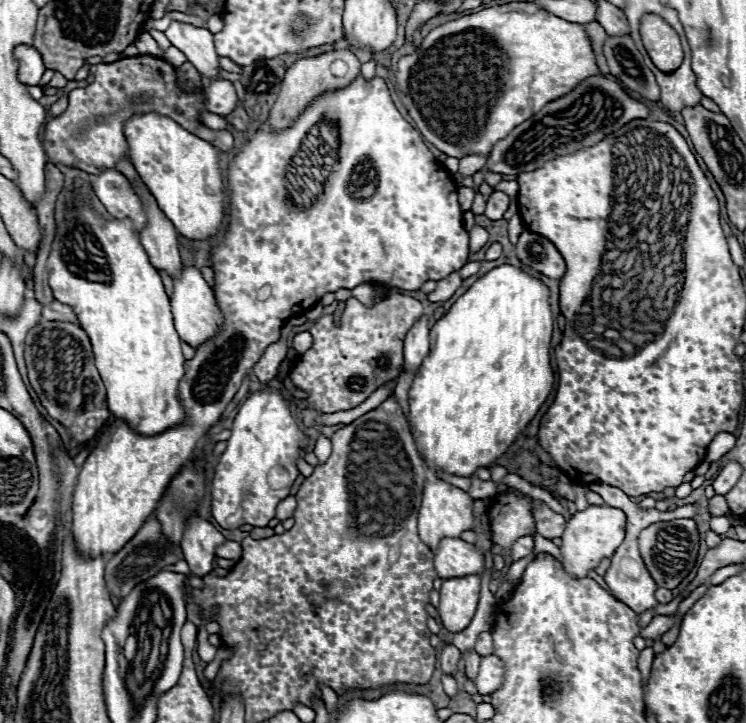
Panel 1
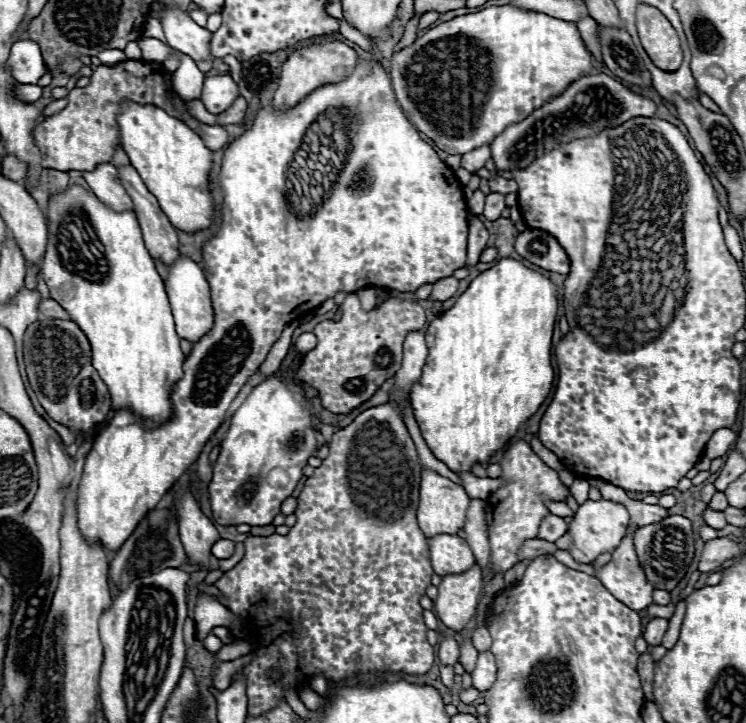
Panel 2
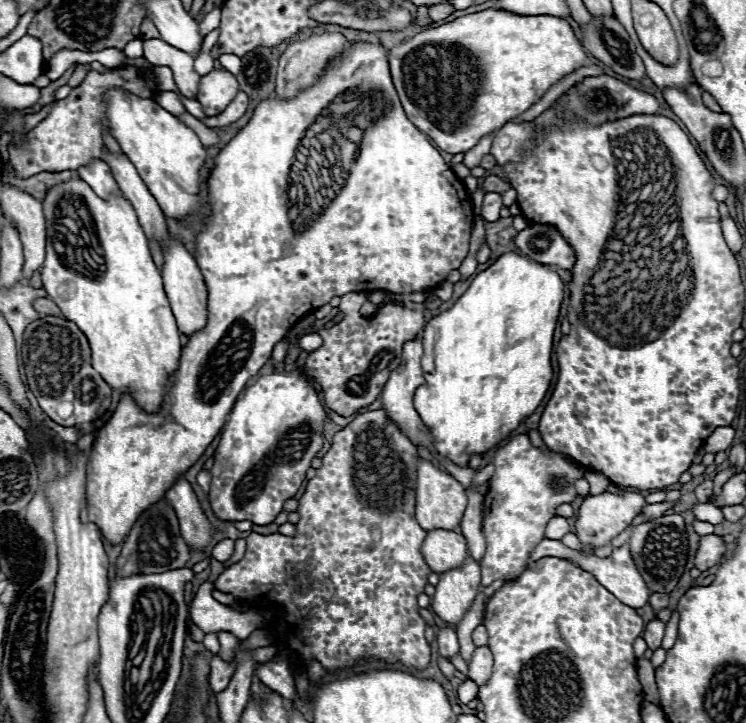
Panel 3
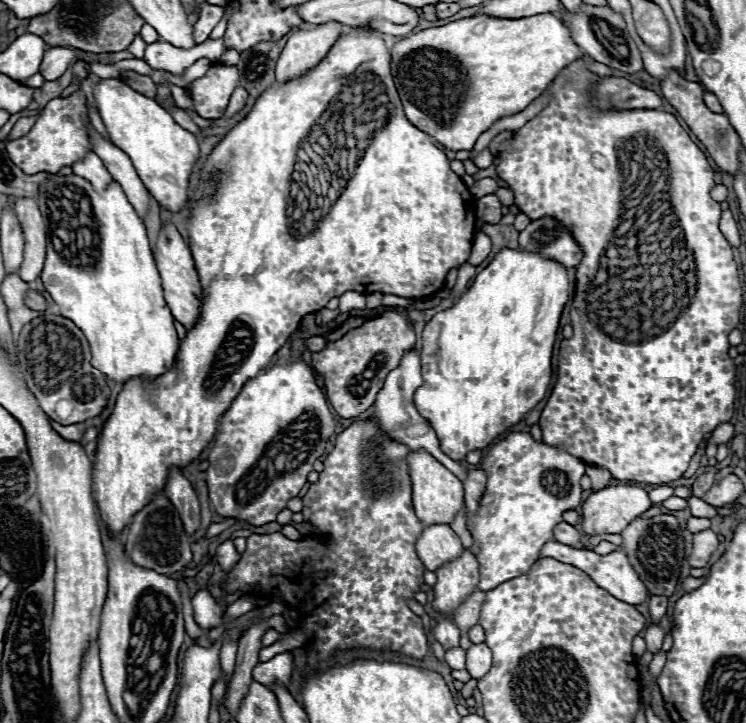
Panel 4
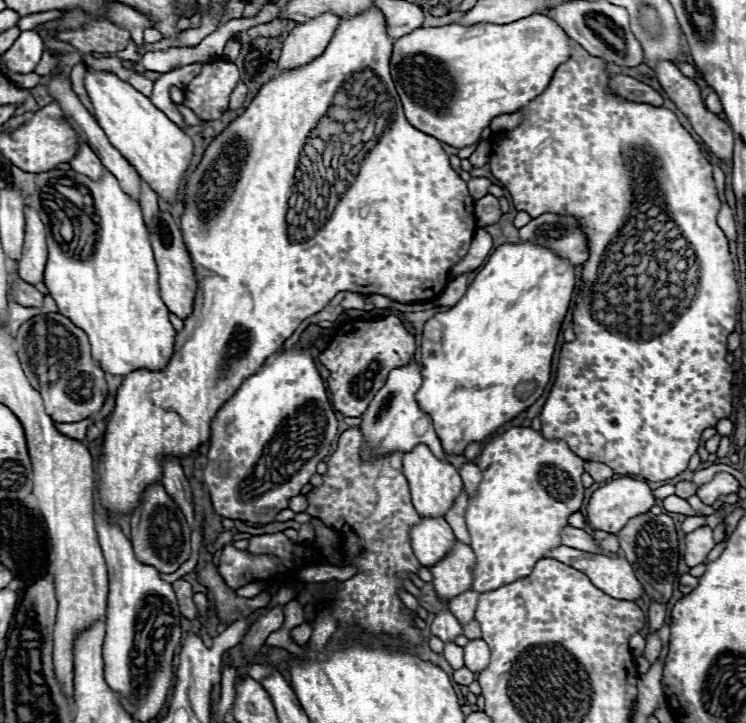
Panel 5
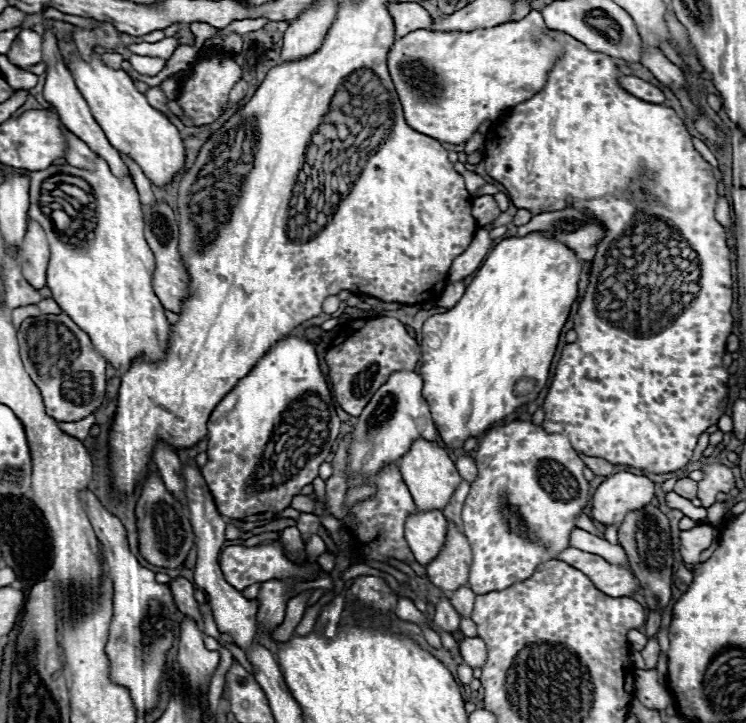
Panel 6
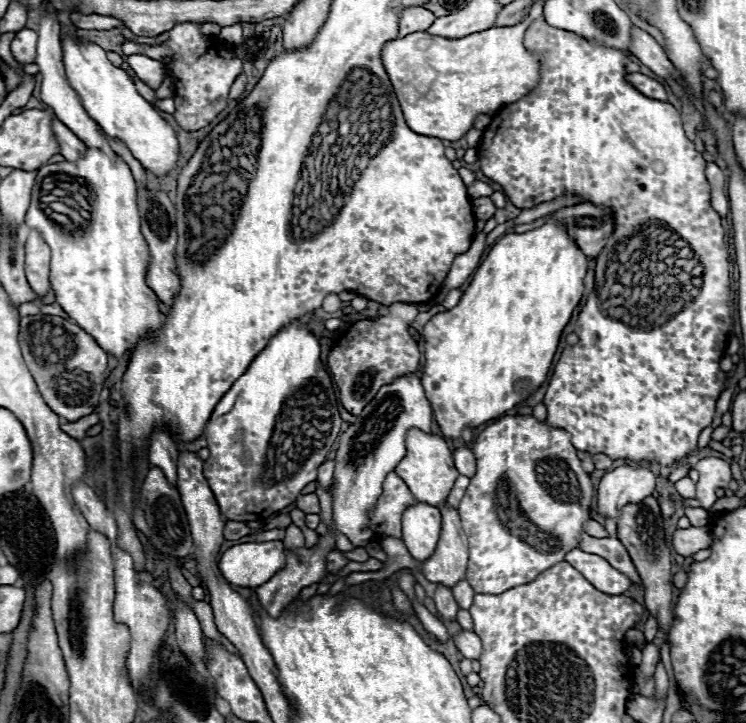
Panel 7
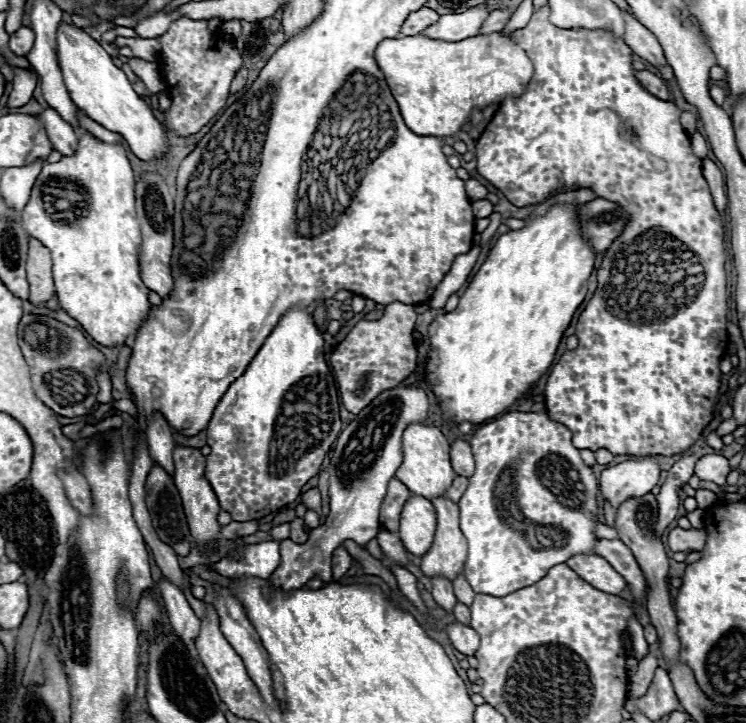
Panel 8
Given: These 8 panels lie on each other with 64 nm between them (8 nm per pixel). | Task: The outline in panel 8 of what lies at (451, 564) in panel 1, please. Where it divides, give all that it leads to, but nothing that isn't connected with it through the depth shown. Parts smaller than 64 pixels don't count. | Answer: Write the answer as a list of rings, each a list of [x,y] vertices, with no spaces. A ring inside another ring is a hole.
[[[410,494],[406,500],[402,514],[400,514],[400,528],[398,536],[406,550],[414,556],[422,556],[428,552],[434,540],[436,530],[436,512],[430,500],[424,496]]]

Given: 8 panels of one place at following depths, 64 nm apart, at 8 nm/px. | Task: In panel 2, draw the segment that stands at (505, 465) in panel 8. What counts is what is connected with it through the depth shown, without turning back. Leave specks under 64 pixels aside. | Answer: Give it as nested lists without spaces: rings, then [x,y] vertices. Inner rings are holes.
[[[518,440],[512,446],[506,448],[500,460],[502,474],[498,476],[504,480],[504,486],[500,486],[492,496],[486,500],[486,522],[488,522],[488,538],[490,538],[490,558],[488,558],[488,570],[492,576],[500,572],[508,572],[514,568],[520,558],[518,552],[524,544],[524,540],[538,538],[540,520],[548,516],[546,500],[566,500],[570,496],[570,488],[560,480],[558,470],[546,466],[530,448],[526,440]]]

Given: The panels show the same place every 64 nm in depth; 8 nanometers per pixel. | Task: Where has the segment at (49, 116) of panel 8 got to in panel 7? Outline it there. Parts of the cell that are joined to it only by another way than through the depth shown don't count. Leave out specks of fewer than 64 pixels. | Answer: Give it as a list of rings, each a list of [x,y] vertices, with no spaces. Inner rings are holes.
[[[56,116],[52,118],[52,132],[54,132],[54,136],[56,136],[58,144],[60,144],[60,154],[62,154],[66,160],[74,162],[74,160],[78,160],[78,156],[86,150],[84,142],[82,142],[68,126],[64,126]]]

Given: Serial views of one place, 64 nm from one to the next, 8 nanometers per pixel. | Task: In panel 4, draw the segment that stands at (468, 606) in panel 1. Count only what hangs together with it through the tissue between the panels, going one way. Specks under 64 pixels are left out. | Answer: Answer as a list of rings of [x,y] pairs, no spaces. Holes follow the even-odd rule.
[[[464,548],[462,554],[436,570],[434,584],[434,608],[446,616],[454,614],[454,608],[476,590],[478,562],[476,556]]]

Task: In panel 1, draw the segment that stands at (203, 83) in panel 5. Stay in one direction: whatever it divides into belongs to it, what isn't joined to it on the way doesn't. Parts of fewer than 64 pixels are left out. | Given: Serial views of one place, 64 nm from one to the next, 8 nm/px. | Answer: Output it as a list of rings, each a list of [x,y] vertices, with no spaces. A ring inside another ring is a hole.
[[[212,78],[210,84],[204,86],[204,94],[206,94],[206,108],[208,112],[214,112],[214,114],[226,116],[238,104],[238,96],[230,80]]]

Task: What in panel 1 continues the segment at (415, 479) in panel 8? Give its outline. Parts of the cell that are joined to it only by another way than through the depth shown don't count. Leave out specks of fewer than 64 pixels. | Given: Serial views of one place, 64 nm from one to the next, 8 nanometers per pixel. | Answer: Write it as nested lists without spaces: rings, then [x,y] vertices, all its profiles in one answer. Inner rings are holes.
[[[428,478],[422,492],[422,506],[418,512],[418,534],[434,550],[442,538],[460,538],[464,530],[470,530],[474,524],[472,516],[474,500],[460,488],[452,486],[440,478]]]

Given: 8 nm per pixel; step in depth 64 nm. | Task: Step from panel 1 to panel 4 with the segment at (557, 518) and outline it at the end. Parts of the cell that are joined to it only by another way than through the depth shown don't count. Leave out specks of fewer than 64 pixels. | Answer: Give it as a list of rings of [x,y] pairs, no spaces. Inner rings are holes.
[[[560,522],[556,528],[554,528],[554,538],[560,540],[562,544],[568,544],[568,546],[580,546],[586,542],[584,534],[580,530],[576,530],[574,526],[566,524],[566,522]]]

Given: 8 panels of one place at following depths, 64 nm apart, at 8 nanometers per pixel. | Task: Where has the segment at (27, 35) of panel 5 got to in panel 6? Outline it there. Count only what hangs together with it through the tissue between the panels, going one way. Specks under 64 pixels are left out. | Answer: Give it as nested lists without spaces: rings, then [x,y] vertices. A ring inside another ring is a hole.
[[[22,28],[18,38],[12,42],[12,48],[8,52],[8,60],[12,64],[16,64],[18,68],[26,70],[26,68],[40,62],[40,58],[42,58],[40,48],[42,48],[42,36],[36,34],[34,30]]]

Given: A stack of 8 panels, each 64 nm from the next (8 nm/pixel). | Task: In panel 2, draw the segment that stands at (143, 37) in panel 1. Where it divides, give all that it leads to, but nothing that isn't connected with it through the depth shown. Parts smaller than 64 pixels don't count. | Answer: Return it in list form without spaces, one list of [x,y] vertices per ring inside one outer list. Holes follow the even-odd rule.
[[[140,38],[138,44],[140,44],[142,59],[156,60],[158,64],[162,64],[164,60],[168,60],[170,54],[172,54],[173,51],[175,52],[175,50],[166,43],[155,38]]]

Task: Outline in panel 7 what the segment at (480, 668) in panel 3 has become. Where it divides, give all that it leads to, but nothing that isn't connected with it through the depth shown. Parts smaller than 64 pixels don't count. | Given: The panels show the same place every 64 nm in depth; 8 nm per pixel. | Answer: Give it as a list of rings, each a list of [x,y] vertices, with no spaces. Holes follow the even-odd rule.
[[[460,630],[452,638],[454,638],[456,648],[464,654],[464,658],[468,658],[468,660],[478,660],[480,658],[482,642],[472,630]]]

